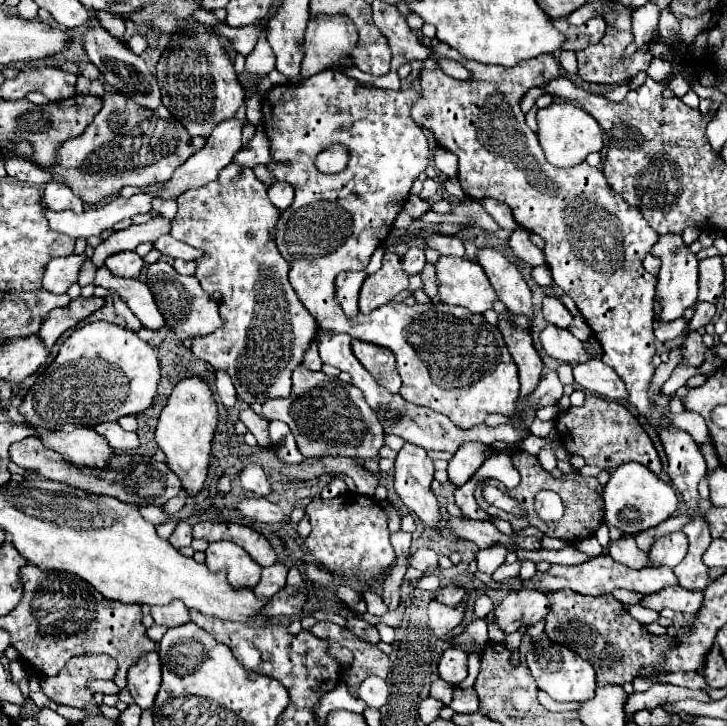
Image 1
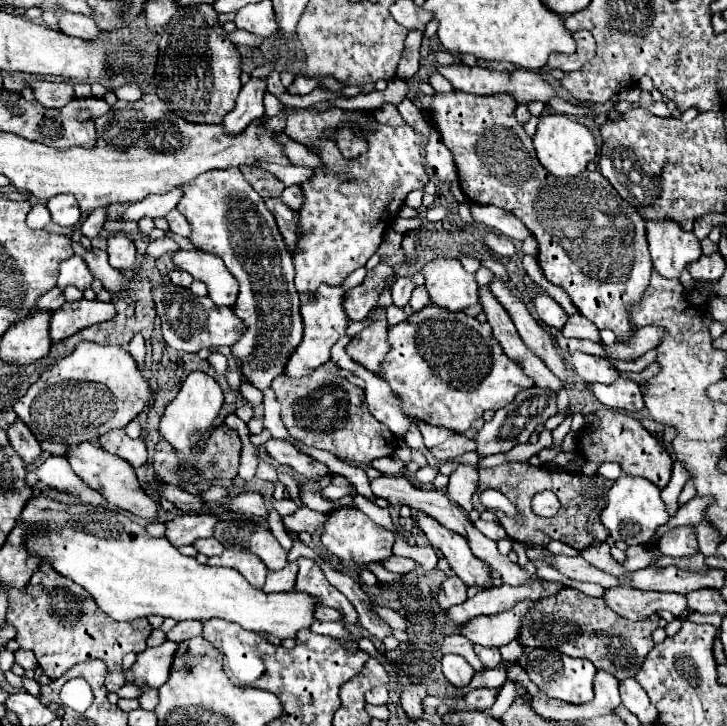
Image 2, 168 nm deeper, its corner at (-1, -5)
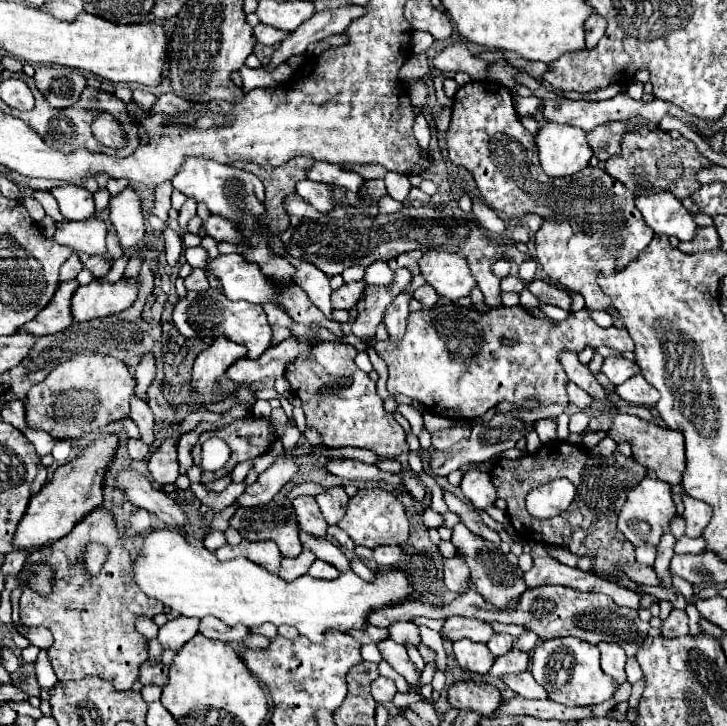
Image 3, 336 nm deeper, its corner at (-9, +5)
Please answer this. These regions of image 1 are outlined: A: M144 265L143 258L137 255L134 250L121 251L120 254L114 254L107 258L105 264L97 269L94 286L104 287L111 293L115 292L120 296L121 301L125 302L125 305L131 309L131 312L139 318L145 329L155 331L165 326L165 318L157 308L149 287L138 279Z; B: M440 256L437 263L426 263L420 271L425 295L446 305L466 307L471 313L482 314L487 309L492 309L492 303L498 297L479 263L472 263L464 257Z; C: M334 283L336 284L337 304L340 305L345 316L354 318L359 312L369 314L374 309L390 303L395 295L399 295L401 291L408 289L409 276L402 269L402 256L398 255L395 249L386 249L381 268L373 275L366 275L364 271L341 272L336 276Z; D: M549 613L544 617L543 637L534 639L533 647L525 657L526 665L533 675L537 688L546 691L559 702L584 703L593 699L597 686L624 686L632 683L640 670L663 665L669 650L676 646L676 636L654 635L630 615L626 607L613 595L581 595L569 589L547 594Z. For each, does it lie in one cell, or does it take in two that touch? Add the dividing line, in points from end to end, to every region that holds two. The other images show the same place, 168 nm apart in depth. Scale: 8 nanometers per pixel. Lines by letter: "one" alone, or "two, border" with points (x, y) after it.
A: two, border (105, 264), (119, 277), (137, 278)
B: two, border (434, 264), (436, 281), (437, 298)
C: two, border (368, 275), (364, 279), (358, 294), (357, 307), (360, 311)
D: two, border (543, 637), (566, 645), (584, 658), (594, 670), (597, 685)

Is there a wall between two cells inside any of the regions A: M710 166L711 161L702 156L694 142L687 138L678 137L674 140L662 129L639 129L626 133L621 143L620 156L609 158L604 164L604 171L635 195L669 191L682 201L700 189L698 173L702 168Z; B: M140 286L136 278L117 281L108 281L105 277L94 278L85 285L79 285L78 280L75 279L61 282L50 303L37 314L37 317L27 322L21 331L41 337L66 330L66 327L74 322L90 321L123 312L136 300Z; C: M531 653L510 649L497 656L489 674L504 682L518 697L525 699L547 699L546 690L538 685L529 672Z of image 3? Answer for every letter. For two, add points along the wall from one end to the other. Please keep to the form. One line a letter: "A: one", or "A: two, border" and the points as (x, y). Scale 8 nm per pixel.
A: one
B: two, border (79, 285), (73, 292), (70, 301), (70, 313), (75, 321)
C: two, border (528, 669), (517, 673), (504, 673), (499, 678)

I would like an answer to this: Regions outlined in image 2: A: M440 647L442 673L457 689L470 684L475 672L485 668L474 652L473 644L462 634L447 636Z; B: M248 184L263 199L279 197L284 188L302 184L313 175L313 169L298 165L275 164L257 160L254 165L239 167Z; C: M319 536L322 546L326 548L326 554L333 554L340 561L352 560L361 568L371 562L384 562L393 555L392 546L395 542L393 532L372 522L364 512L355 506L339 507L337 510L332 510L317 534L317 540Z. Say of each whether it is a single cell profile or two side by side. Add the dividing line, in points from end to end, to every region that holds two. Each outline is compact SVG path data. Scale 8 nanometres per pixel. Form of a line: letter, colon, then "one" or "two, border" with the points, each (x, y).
A: two, border (443, 656), (446, 653), (460, 654), (475, 671)
B: two, border (253, 165), (269, 171), (287, 186)
C: one

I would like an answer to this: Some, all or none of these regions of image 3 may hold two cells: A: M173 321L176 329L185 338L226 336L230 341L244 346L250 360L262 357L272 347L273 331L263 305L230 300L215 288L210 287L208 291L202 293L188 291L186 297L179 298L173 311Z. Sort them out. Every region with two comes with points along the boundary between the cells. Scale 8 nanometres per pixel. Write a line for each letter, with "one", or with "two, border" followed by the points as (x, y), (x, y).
A: one

